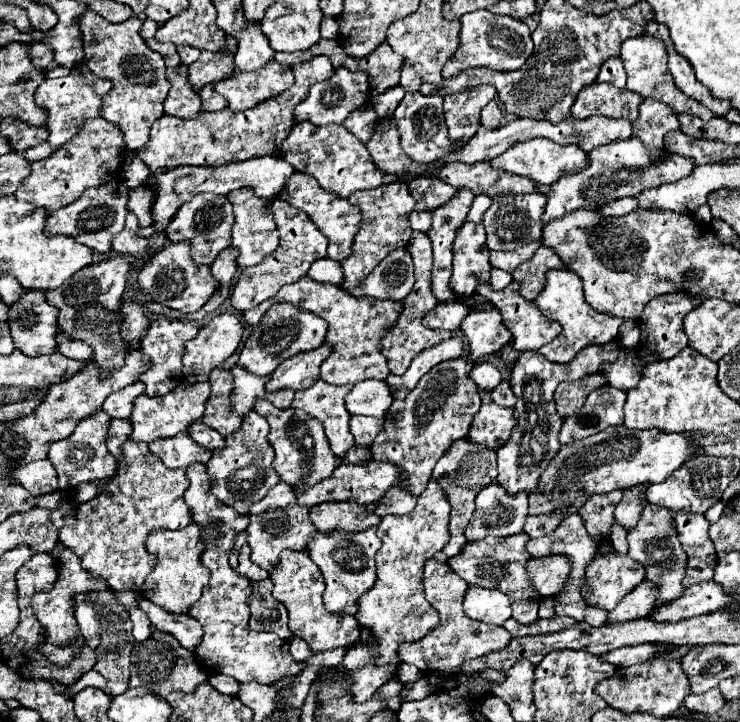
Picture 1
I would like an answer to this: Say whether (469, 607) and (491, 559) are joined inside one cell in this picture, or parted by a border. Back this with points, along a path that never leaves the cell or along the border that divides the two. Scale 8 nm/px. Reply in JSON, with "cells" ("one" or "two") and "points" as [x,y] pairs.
{"cells":"two","points":[[467,584],[477,584],[484,588],[493,588],[504,592],[510,599],[512,617]]}

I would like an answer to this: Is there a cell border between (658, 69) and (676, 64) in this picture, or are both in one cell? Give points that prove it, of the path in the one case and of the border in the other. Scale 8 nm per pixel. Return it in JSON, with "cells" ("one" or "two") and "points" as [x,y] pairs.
{"cells":"two","points":[[668,50],[668,70],[674,79],[674,84],[684,94],[709,108],[715,114],[715,117]]}

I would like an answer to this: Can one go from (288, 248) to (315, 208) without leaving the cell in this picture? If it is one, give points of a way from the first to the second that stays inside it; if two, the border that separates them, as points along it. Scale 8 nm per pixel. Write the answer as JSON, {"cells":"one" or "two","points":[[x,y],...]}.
{"cells":"two","points":[[287,201],[294,208],[305,212],[305,215],[308,215],[308,218],[312,220],[318,227],[318,230],[325,236],[325,239],[328,240]]}

